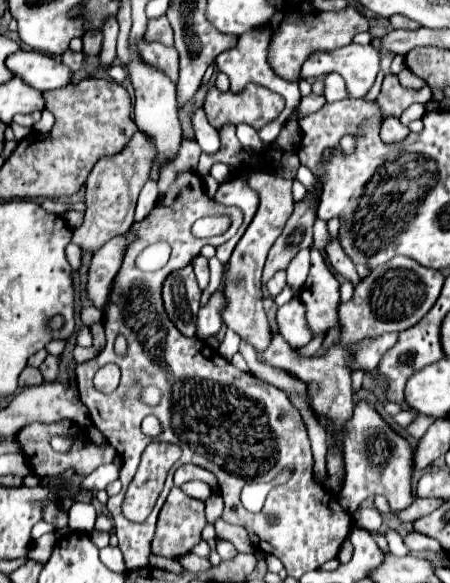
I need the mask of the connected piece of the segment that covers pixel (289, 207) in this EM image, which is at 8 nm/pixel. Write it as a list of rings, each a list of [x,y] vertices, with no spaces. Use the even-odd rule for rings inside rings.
[[[255,170],[251,174],[249,184],[253,190],[259,192],[261,204],[259,204],[259,210],[257,210],[253,222],[245,230],[243,238],[239,240],[239,244],[235,246],[235,250],[227,262],[227,272],[225,272],[225,280],[223,280],[223,294],[227,300],[225,310],[223,310],[223,322],[231,330],[235,330],[243,340],[253,344],[257,348],[257,352],[263,352],[271,342],[271,330],[269,330],[267,314],[261,304],[261,272],[263,272],[269,248],[273,246],[273,242],[281,234],[285,222],[289,220],[289,214],[293,212],[295,200],[293,200],[293,192],[291,192],[293,180],[285,180],[279,174],[273,174],[269,170]]]

